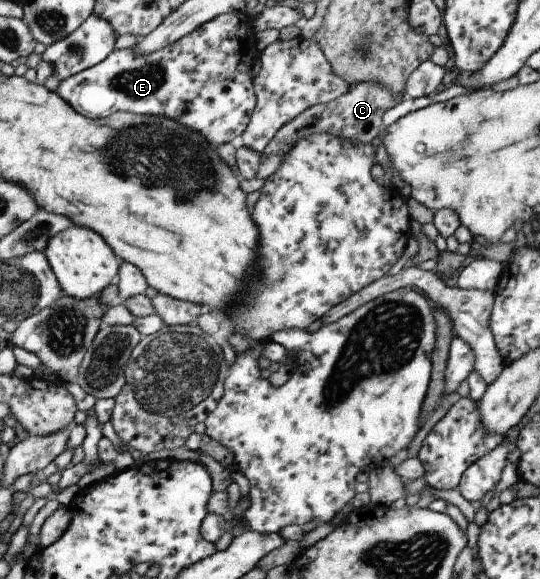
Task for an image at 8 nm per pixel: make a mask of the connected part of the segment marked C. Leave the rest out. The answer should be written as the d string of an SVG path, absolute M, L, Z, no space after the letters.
M376 80L363 81L363 83L352 84L350 89L338 100L331 101L330 104L318 104L302 112L294 120L289 121L280 131L276 133L274 139L268 144L266 151L261 153L261 162L257 171L257 177L267 180L274 176L278 166L283 163L287 153L304 136L309 136L318 132L328 132L332 135L339 135L353 141L353 144L368 144L374 142L384 128L384 115L395 105L399 99L396 94L387 90Z

